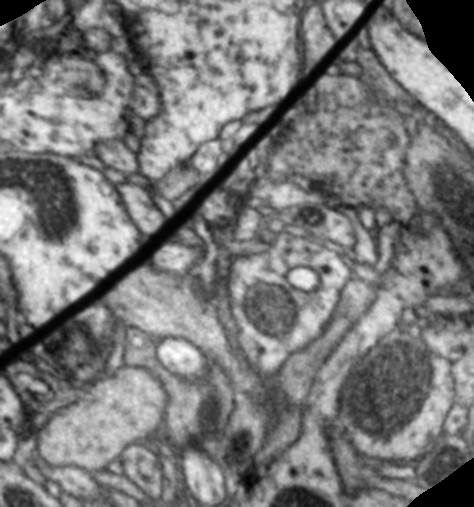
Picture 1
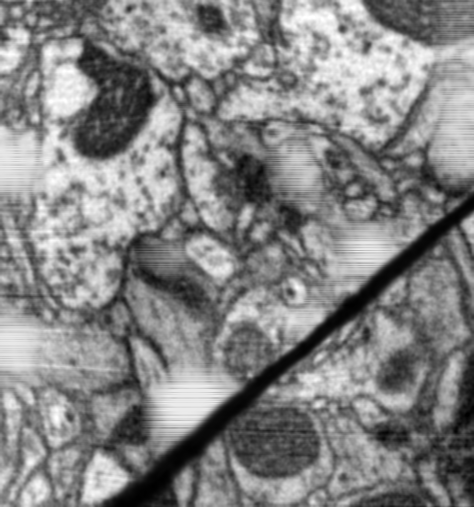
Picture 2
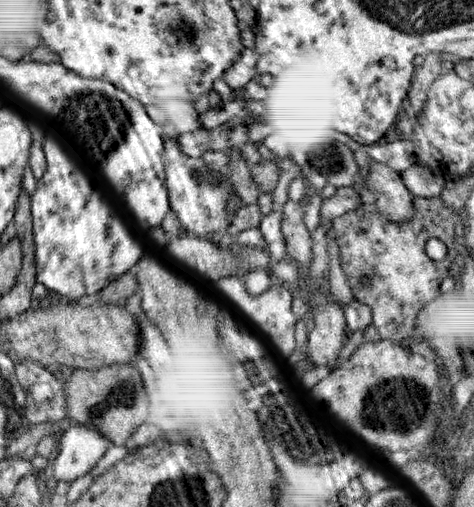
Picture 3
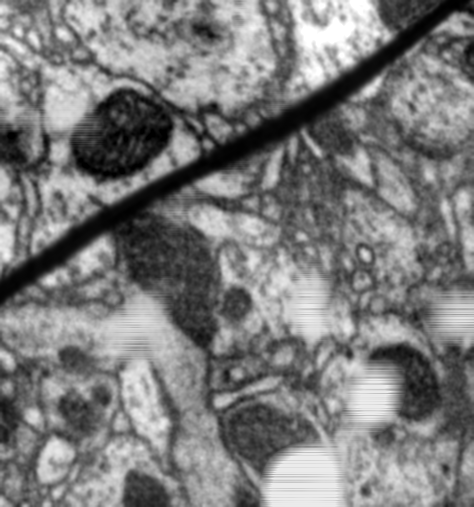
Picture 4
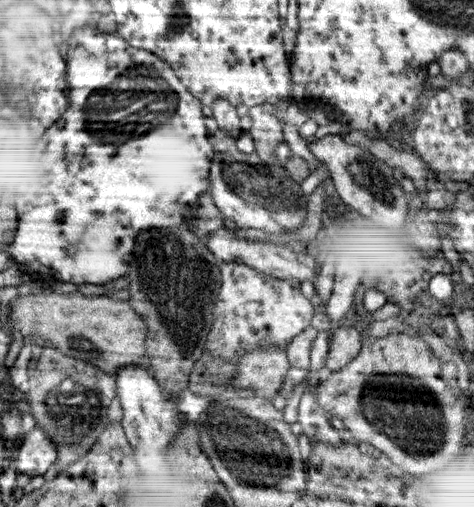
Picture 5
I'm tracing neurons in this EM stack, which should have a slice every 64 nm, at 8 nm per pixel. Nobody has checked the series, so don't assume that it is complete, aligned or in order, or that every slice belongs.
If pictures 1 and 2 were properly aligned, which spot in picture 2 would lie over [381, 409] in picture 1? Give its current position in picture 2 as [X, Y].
[264, 452]

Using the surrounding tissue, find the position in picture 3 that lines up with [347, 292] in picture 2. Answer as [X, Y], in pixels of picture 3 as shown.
[311, 282]

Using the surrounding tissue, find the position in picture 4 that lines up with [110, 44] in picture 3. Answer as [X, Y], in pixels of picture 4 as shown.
[135, 42]

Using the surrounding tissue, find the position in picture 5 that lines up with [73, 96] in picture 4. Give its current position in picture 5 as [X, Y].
[95, 60]

